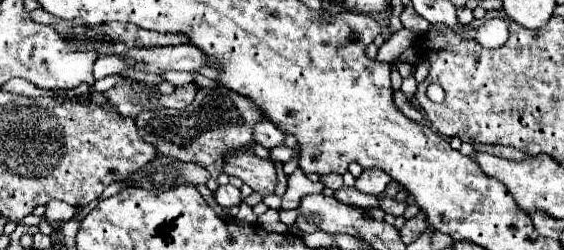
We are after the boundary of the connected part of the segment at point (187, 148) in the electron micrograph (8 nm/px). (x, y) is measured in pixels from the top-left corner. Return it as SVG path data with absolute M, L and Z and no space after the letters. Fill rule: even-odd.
M217 86L213 90L203 88L197 92L197 98L191 102L191 106L187 106L181 112L173 112L173 116L167 114L169 110L141 112L135 120L139 136L147 144L153 144L161 156L171 156L181 162L201 164L211 174L206 186L213 192L220 186L217 178L223 173L221 160L239 148L251 146L253 126L255 122L263 120L263 112L259 112L259 108L251 104L251 100L223 86Z

